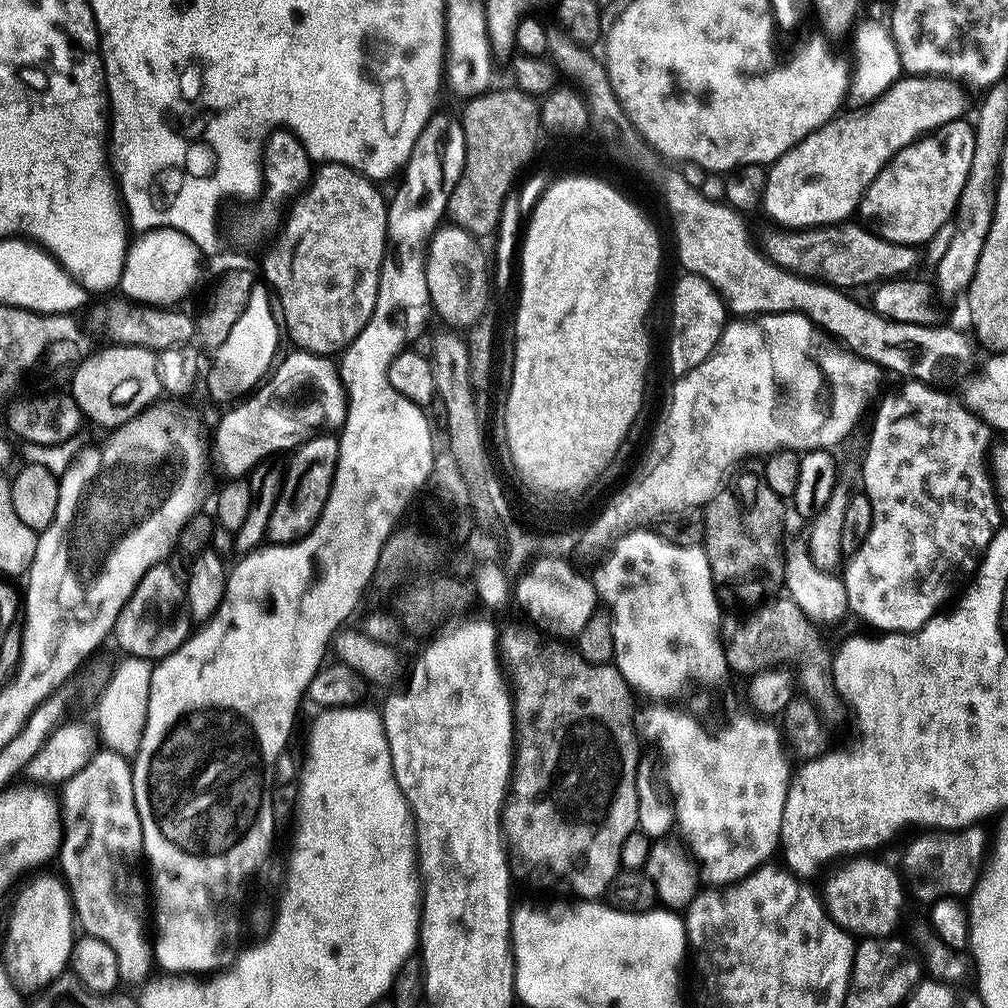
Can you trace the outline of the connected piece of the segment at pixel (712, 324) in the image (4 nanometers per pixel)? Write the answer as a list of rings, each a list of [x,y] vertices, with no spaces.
[[[701,276],[681,277],[672,288],[672,337],[668,340],[668,364],[676,378],[710,358],[726,323],[726,305],[715,286]]]

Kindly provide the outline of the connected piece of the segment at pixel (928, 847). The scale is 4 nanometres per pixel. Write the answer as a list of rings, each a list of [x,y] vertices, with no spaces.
[[[969,826],[959,830],[932,830],[920,834],[904,852],[904,868],[912,875],[910,892],[920,900],[935,902],[949,898],[968,898],[980,883],[986,868],[986,849],[990,840],[984,837],[980,826]]]

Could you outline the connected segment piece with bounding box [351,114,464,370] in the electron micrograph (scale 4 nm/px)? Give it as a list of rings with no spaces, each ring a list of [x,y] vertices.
[[[433,115],[422,134],[418,134],[410,158],[402,169],[404,181],[388,204],[388,247],[380,271],[374,314],[351,342],[372,356],[374,370],[390,366],[399,352],[417,340],[425,331],[428,314],[430,316],[424,272],[426,249],[432,233],[445,219],[448,199],[464,169],[464,127],[459,119],[447,120],[440,115]]]

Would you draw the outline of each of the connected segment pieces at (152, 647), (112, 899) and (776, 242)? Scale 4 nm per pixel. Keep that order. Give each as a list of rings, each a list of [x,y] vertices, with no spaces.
[[[161,562],[146,570],[142,582],[130,594],[126,606],[118,614],[114,640],[120,643],[121,653],[143,660],[159,662],[188,641],[194,628],[192,613],[188,611],[188,593],[172,568]]]
[[[111,750],[93,752],[90,762],[82,766],[63,785],[62,816],[65,821],[76,820],[67,825],[58,853],[59,871],[72,896],[75,919],[84,927],[84,936],[93,936],[114,950],[117,958],[119,983],[140,984],[154,969],[154,948],[150,943],[150,932],[144,929],[144,919],[150,916],[150,888],[146,883],[146,872],[140,869],[140,860],[145,859],[142,842],[142,822],[138,806],[134,802],[132,764],[129,757]]]
[[[841,222],[813,230],[772,230],[762,243],[762,251],[772,263],[795,272],[798,276],[806,276],[809,280],[818,280],[821,284],[831,284],[833,288],[853,290],[863,284],[875,286],[885,280],[895,280],[912,274],[919,262],[920,256],[911,244],[899,244],[884,240],[875,232],[859,223]]]

